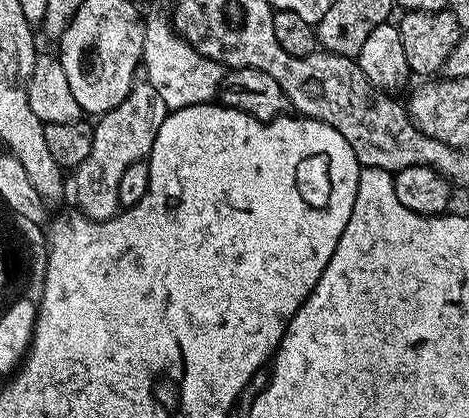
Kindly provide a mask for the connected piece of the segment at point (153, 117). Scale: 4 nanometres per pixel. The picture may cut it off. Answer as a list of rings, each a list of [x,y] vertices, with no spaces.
[[[134,94],[120,107],[108,111],[96,120],[97,128],[91,131],[91,149],[85,160],[75,168],[71,175],[71,191],[77,194],[80,214],[88,219],[112,219],[118,214],[119,180],[132,163],[142,162],[152,152],[155,137],[161,128],[162,112],[153,111],[141,95]]]

